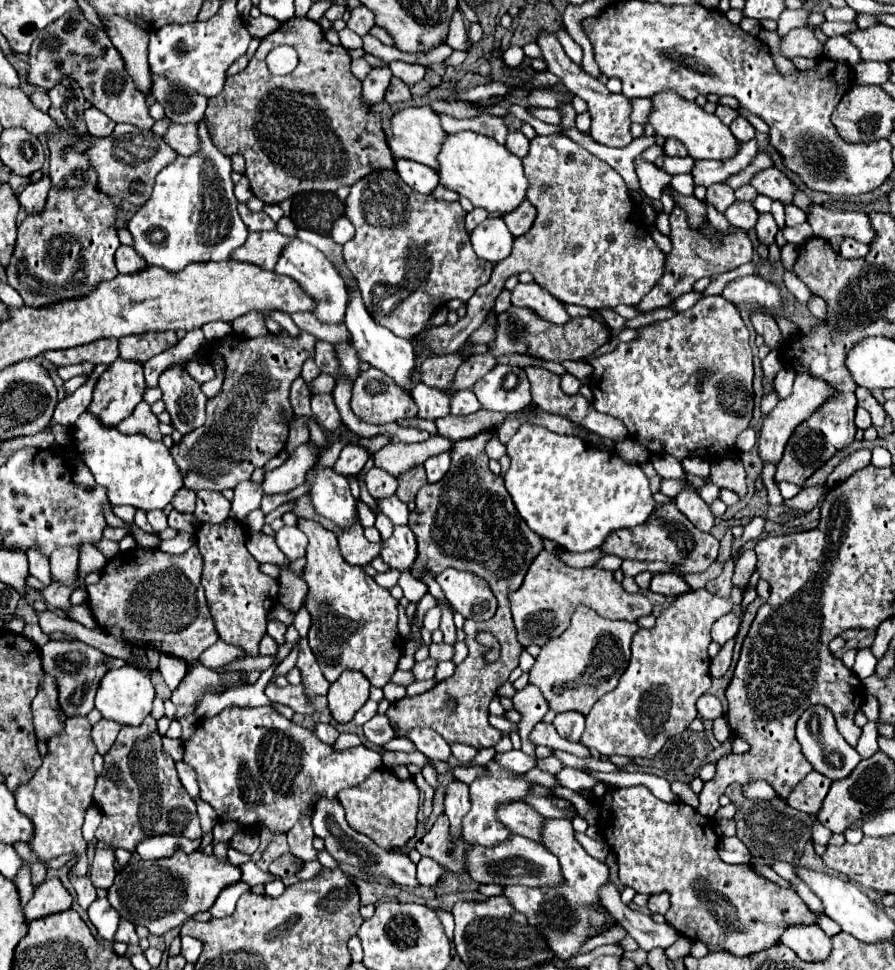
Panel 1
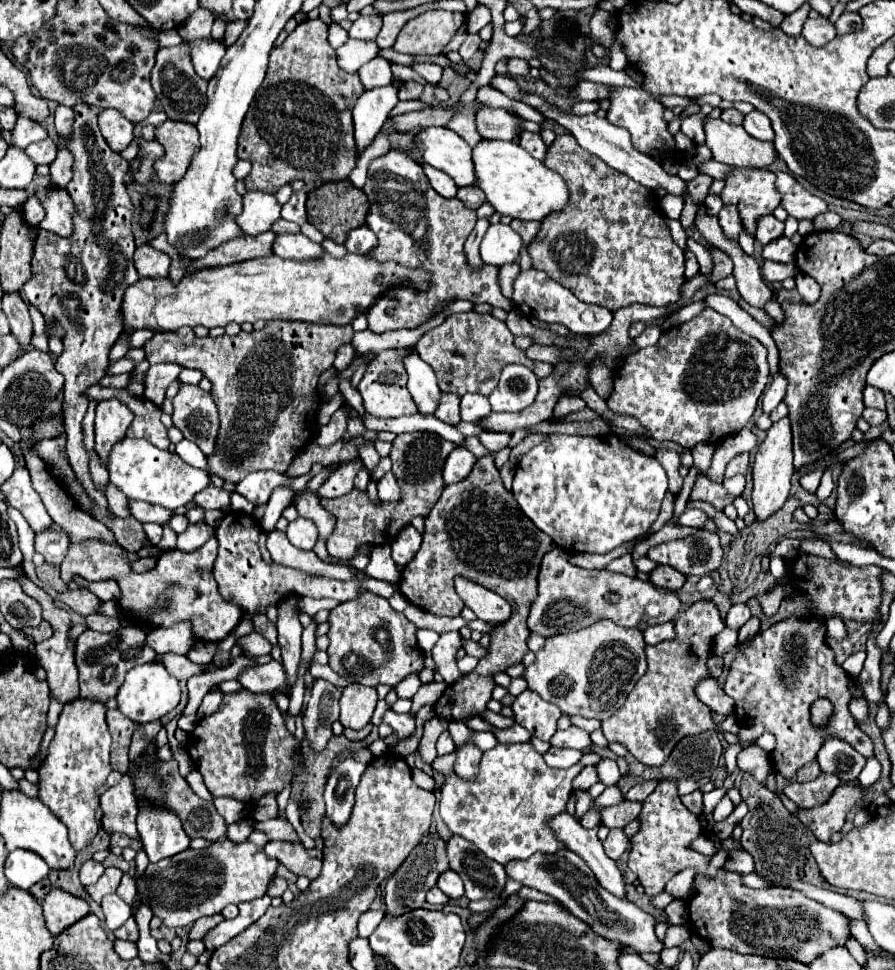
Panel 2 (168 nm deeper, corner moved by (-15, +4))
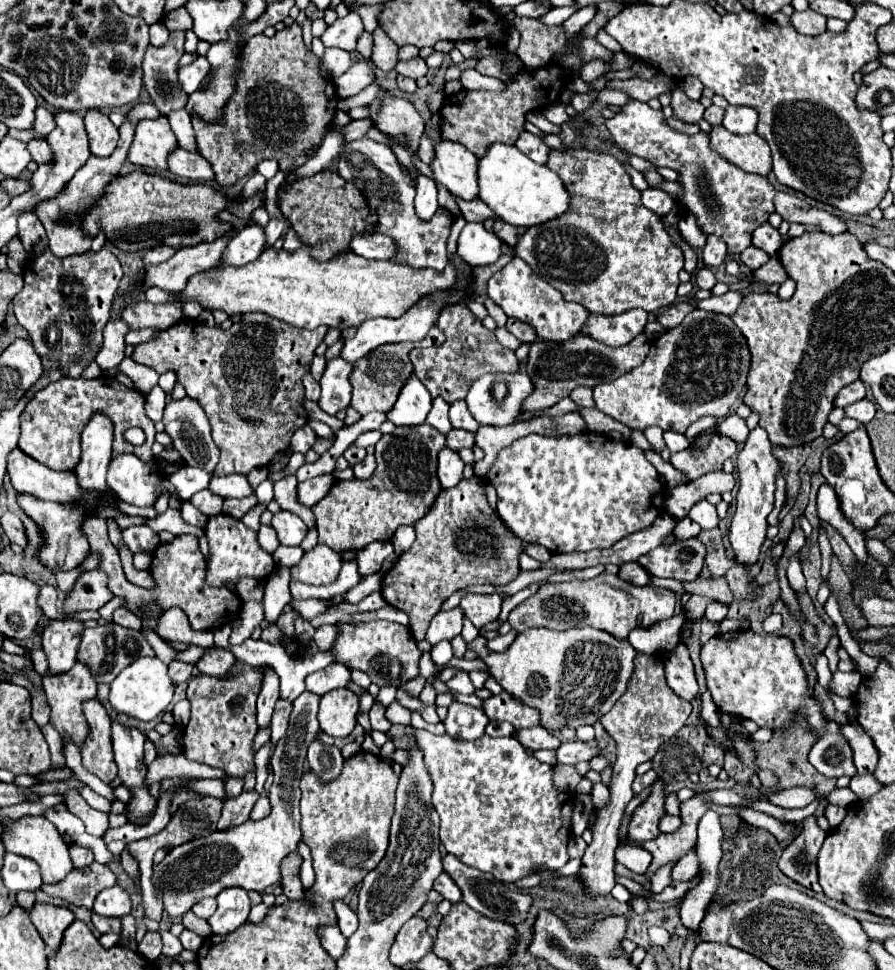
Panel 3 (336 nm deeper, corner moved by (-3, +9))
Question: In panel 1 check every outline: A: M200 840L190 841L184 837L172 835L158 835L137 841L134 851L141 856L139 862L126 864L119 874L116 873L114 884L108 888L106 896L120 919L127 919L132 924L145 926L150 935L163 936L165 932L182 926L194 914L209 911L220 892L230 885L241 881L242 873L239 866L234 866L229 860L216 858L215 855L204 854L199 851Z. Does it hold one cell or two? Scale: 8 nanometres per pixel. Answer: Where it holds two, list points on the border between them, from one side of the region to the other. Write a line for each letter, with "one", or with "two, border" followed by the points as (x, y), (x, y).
A: two, border (197, 850), (195, 849), (190, 853), (178, 850), (171, 855), (141, 860)

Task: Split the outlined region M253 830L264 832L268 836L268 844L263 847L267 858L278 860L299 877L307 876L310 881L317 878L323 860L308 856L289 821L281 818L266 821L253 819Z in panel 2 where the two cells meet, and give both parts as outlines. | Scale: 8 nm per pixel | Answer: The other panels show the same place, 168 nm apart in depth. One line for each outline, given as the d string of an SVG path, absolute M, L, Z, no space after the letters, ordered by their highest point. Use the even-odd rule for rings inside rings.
M281 818L266 821L253 819L253 830L264 832L269 841L299 842L299 836L297 836L296 830L292 828L291 823L281 820Z
M268 841L263 849L267 858L278 860L297 876L307 876L312 881L319 875L323 860L310 858L302 845L300 841Z

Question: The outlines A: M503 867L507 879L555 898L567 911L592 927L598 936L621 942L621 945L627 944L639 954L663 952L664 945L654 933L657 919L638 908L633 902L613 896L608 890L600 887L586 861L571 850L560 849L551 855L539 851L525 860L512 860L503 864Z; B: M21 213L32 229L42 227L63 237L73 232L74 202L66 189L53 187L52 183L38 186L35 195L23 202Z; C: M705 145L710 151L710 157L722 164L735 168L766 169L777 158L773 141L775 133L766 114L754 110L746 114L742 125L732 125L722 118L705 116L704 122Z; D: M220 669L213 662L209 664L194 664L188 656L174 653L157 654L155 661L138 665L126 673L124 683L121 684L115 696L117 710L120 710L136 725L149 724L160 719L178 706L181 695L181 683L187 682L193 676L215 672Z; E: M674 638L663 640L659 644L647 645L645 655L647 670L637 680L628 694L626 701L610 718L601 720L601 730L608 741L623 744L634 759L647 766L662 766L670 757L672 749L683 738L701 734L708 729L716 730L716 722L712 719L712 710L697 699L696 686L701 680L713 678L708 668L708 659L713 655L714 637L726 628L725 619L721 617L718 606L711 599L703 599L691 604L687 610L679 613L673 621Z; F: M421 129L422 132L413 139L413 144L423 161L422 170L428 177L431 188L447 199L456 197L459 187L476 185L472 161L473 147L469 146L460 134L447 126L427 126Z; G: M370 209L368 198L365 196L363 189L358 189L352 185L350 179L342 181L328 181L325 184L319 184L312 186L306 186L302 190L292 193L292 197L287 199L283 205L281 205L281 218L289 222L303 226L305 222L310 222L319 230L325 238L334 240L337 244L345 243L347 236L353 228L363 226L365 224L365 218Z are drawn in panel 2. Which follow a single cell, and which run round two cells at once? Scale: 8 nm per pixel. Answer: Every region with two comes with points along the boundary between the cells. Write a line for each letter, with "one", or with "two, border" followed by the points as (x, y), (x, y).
A: one
B: two, border (35, 194), (44, 211), (39, 226)
C: two, border (743, 125), (743, 129), (750, 135), (757, 139), (772, 142)
D: two, border (155, 661), (159, 661), (181, 682)
E: one
F: two, border (423, 163), (426, 162), (433, 167), (445, 171), (458, 187)
G: two, border (310, 188), (304, 200), (307, 220)

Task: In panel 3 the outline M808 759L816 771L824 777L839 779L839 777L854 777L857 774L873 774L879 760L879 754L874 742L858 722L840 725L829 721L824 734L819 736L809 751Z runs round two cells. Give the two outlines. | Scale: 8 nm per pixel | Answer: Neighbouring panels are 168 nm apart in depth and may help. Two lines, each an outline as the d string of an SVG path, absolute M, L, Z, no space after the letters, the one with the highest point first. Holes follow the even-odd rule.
M829 721L824 734L817 738L808 754L810 764L824 777L839 779L857 775L853 751L842 736L840 727L836 721Z
M858 722L841 725L840 731L853 751L857 774L873 774L879 760L874 742Z

